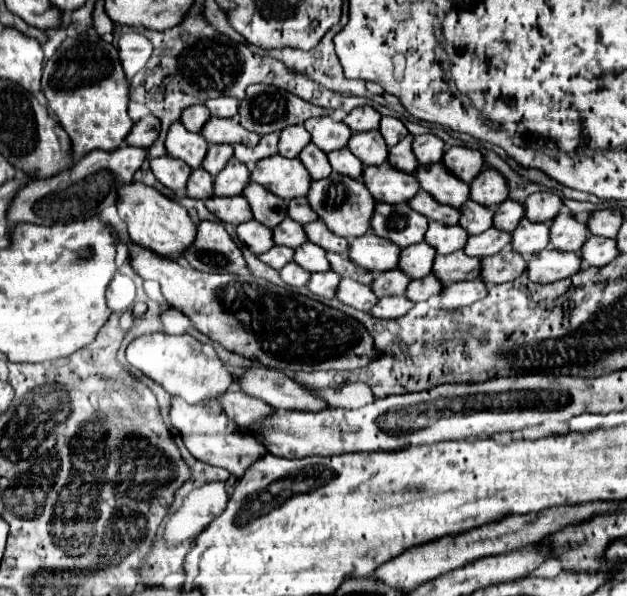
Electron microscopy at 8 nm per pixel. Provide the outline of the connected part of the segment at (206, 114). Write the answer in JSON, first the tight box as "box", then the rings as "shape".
{"box":[180,105,210,133],"shape":[[[192,105],[190,109],[182,111],[180,123],[182,123],[188,131],[198,133],[208,119],[210,119],[210,111],[206,109],[206,105]]]}

